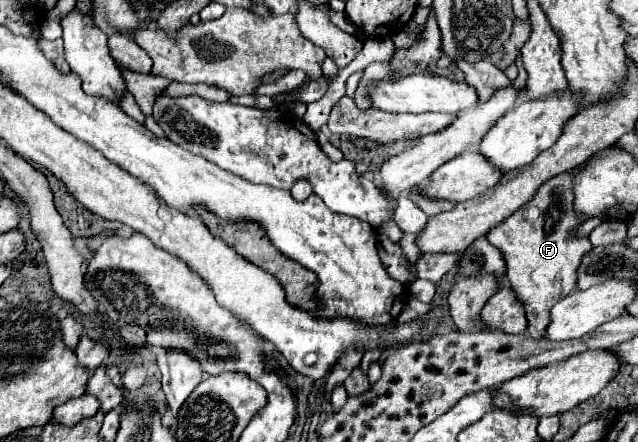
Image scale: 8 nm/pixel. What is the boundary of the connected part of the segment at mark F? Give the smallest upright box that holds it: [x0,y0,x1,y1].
[487,173,589,341]

